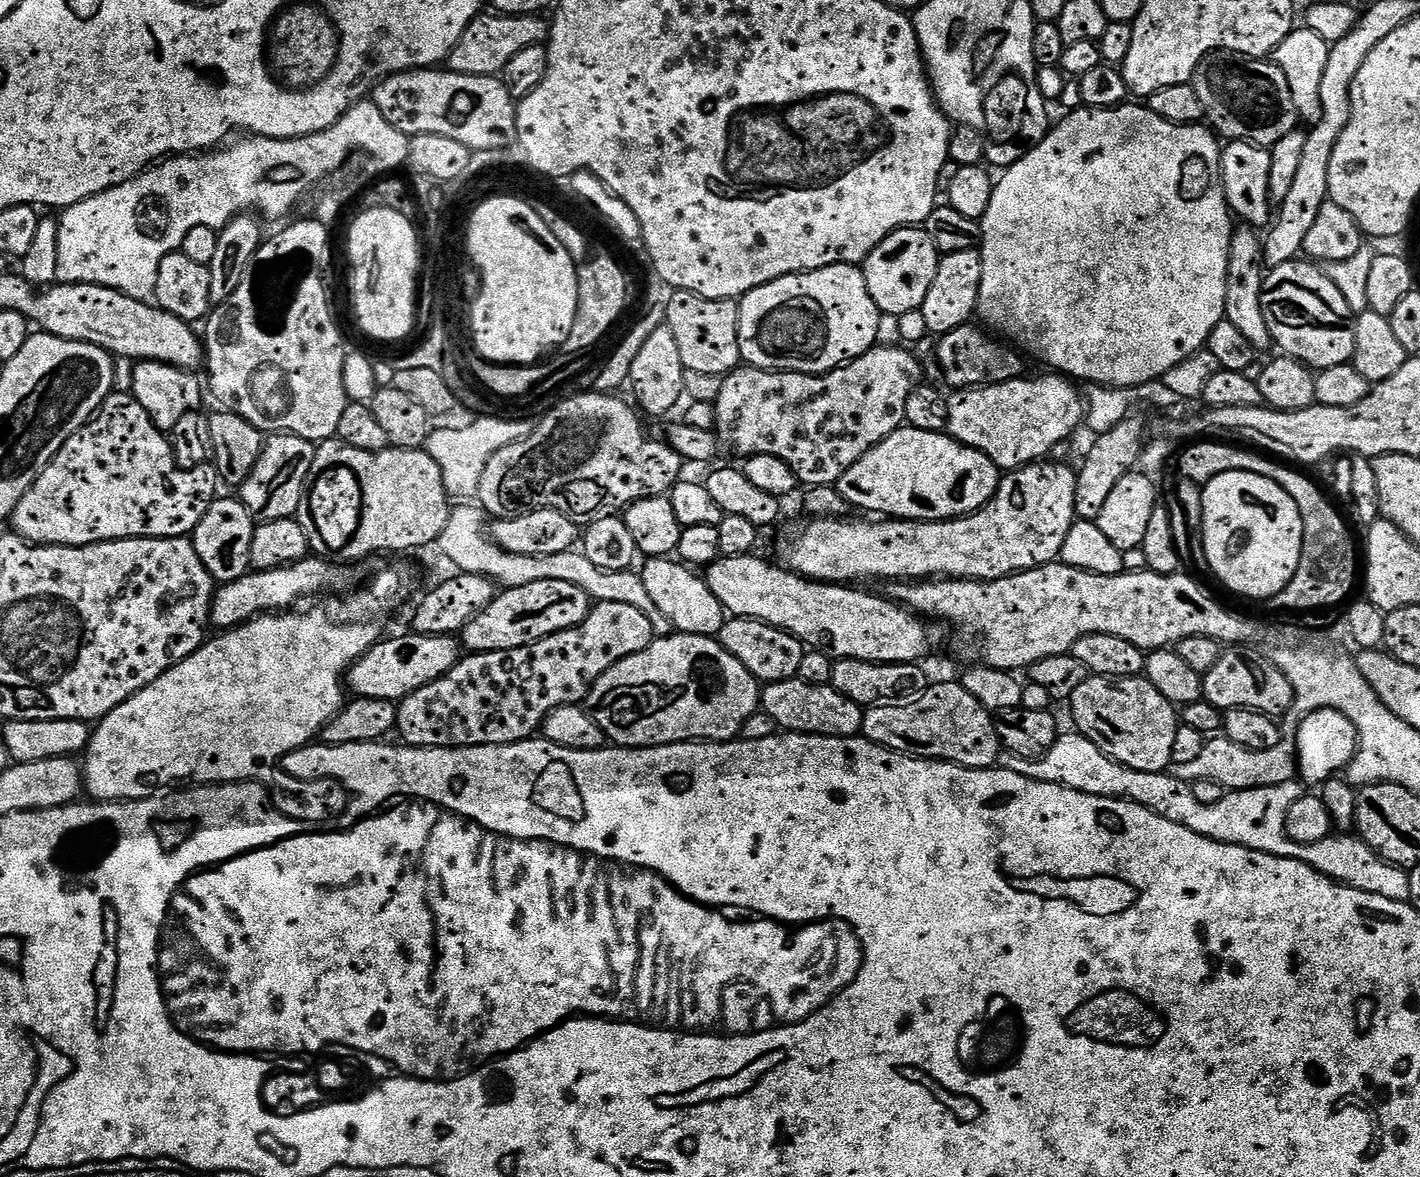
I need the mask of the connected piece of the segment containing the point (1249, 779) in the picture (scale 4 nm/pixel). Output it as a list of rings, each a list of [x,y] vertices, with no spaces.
[[[1222,734],[1213,735],[1205,739],[1198,758],[1191,762],[1172,764],[1170,775],[1179,780],[1209,780],[1218,782],[1226,790],[1241,792],[1251,788],[1261,788],[1262,786],[1278,786],[1282,782],[1290,782],[1298,776],[1298,757],[1293,745],[1288,742],[1281,742],[1274,746],[1274,750],[1246,750],[1246,746],[1238,746],[1230,742]]]

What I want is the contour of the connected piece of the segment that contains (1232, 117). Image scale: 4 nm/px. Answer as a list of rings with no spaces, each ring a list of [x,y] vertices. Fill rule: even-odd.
[[[1207,52],[1198,62],[1196,72],[1190,81],[1193,90],[1202,102],[1204,120],[1214,129],[1217,137],[1225,141],[1247,140],[1249,144],[1259,144],[1261,148],[1271,149],[1286,134],[1297,131],[1298,117],[1294,106],[1294,94],[1286,83],[1286,74],[1271,59],[1254,56],[1241,56],[1234,52]]]

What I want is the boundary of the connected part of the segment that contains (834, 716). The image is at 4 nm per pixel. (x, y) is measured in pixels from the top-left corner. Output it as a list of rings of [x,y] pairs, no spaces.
[[[798,678],[764,684],[760,707],[774,718],[777,729],[784,732],[805,732],[807,736],[860,736],[864,730],[864,709],[858,702],[838,694],[831,684],[814,686]]]

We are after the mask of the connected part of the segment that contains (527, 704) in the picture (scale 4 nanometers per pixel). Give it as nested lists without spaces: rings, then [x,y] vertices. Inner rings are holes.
[[[596,602],[588,612],[588,616],[582,623],[573,628],[562,630],[553,636],[542,638],[533,644],[527,644],[514,650],[498,650],[497,652],[478,652],[465,655],[453,666],[442,678],[414,690],[410,695],[399,701],[396,709],[395,735],[400,735],[405,745],[409,748],[473,748],[483,744],[516,744],[519,740],[531,740],[544,727],[544,719],[552,713],[555,708],[570,706],[571,704],[583,705],[584,699],[590,694],[590,690],[610,670],[619,660],[624,660],[627,656],[633,656],[636,652],[646,650],[652,643],[654,633],[650,626],[650,621],[646,619],[646,614],[634,610],[634,606],[625,606],[623,602]]]

